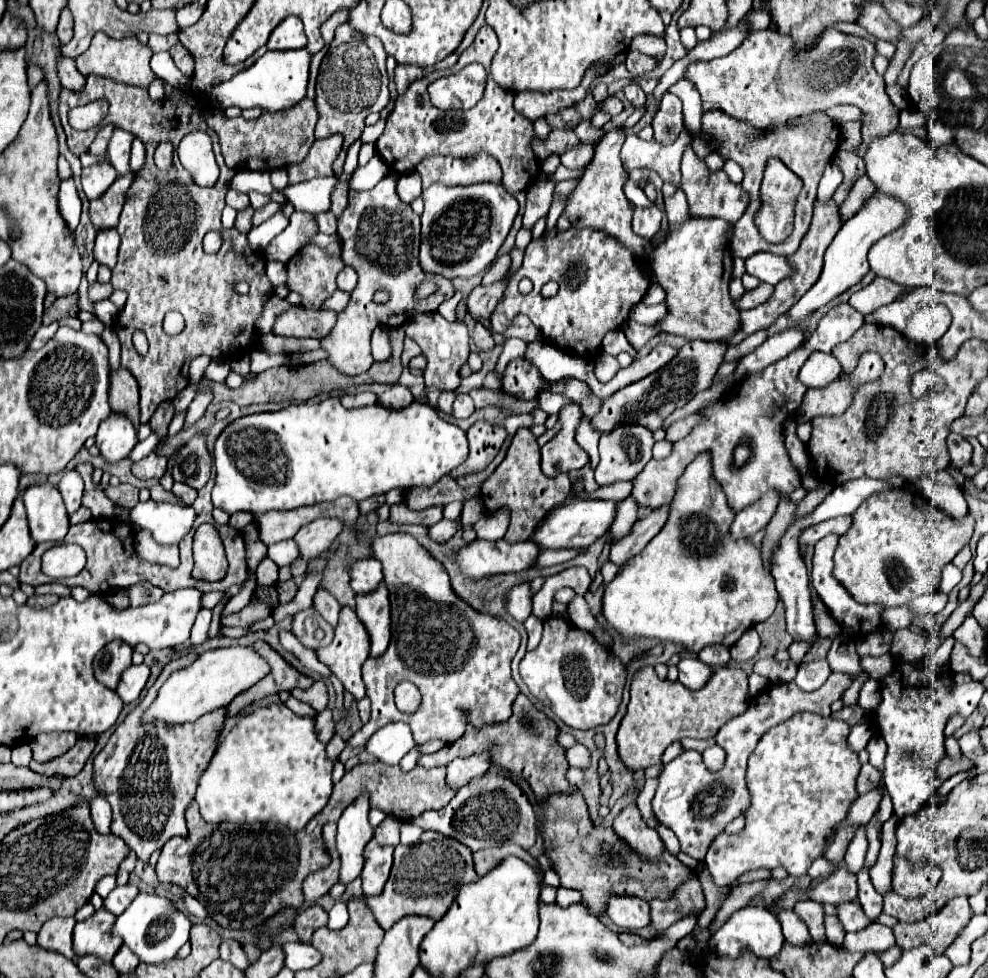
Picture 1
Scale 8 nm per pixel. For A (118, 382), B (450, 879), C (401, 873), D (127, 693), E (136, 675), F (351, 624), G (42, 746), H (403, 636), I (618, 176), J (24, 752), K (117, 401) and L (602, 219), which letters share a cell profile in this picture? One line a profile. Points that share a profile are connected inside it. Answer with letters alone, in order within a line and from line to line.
A K
B C
D E
F
G
H
I L
J

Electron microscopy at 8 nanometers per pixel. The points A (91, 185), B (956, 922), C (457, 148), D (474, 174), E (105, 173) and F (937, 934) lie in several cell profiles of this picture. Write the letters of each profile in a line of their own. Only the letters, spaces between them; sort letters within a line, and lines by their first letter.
A E
B F
C
D

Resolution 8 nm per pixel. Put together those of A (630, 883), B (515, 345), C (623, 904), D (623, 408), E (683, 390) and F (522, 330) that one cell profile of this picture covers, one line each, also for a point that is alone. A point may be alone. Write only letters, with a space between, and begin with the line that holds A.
A
B
C
D E
F

